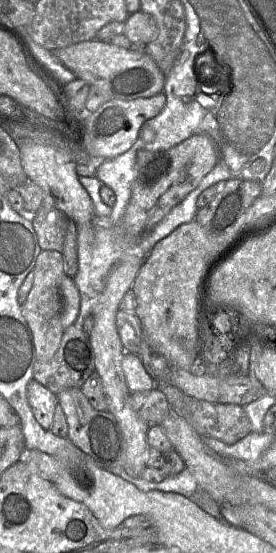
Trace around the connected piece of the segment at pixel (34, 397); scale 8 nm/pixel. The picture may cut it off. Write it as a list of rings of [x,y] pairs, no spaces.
[[[31,380],[27,387],[27,399],[38,423],[46,430],[53,424],[57,395],[41,383]]]

